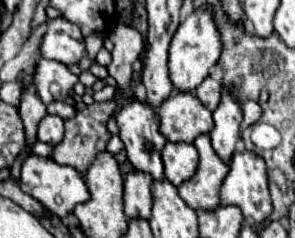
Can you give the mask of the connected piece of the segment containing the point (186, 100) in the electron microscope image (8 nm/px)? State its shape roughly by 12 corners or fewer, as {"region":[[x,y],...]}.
{"region":[[173,91],[159,107],[161,133],[187,141],[213,129],[211,111]]}

